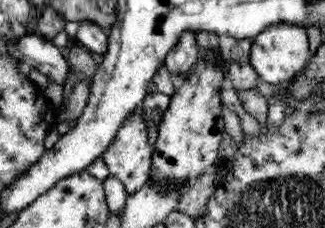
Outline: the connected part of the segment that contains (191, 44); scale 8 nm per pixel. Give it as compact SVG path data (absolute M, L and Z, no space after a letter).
M187 31L178 38L173 49L171 49L164 60L167 71L171 74L188 74L191 68L198 62L201 56L201 48L197 46L197 32Z

